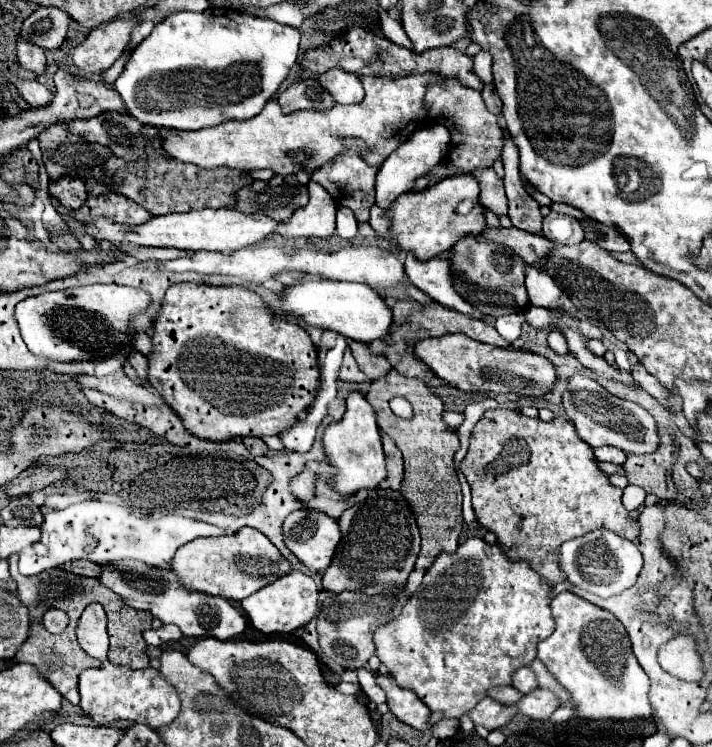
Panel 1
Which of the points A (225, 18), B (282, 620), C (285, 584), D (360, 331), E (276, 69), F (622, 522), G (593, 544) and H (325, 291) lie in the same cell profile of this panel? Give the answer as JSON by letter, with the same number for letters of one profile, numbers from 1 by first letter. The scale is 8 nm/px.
{"A":1,"B":2,"C":2,"D":3,"E":1,"F":4,"G":5,"H":3}

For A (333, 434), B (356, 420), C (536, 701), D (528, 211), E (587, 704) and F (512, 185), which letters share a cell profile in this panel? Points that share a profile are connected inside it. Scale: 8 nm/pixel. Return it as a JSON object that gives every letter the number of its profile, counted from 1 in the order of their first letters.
{"A":1,"B":1,"C":2,"D":3,"E":4,"F":3}

